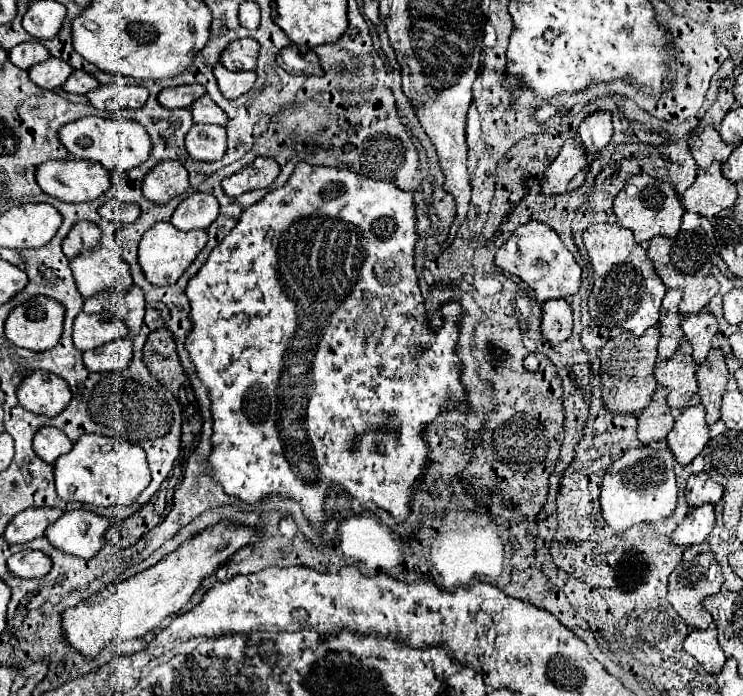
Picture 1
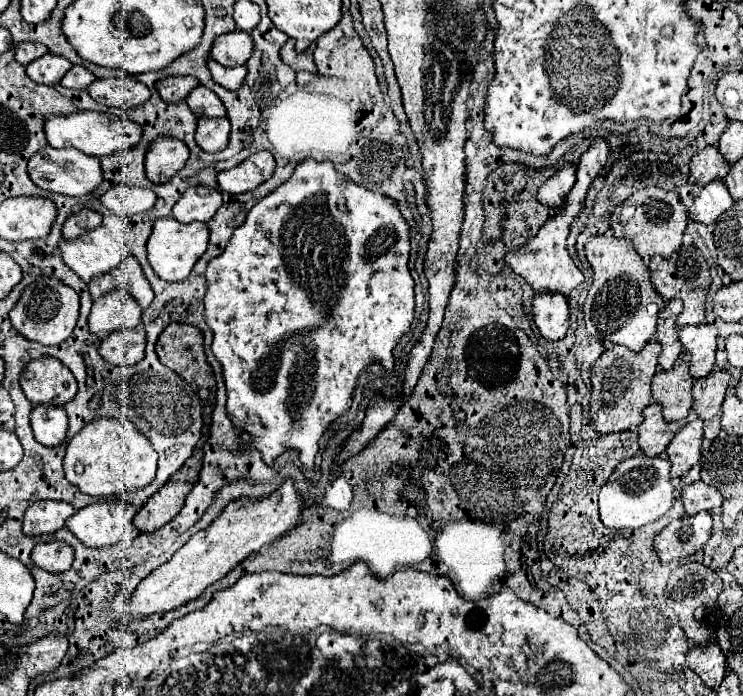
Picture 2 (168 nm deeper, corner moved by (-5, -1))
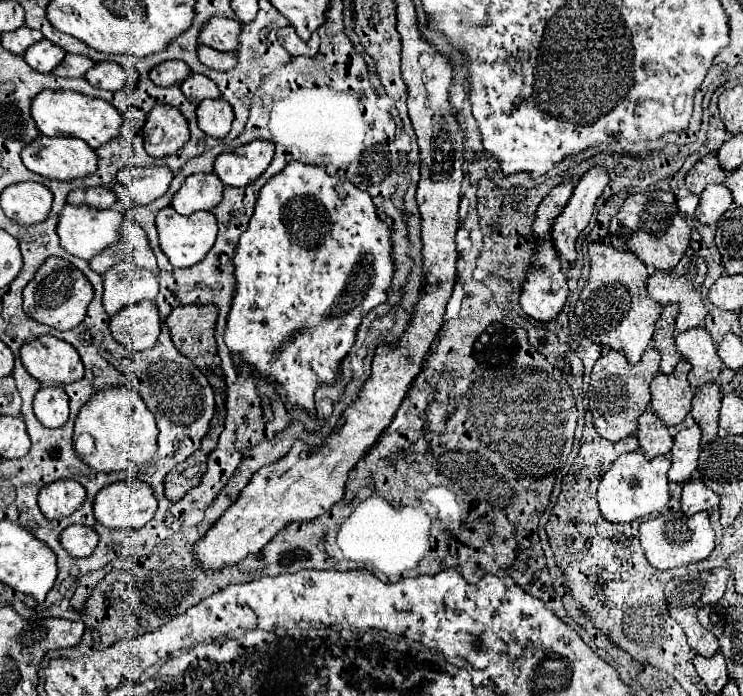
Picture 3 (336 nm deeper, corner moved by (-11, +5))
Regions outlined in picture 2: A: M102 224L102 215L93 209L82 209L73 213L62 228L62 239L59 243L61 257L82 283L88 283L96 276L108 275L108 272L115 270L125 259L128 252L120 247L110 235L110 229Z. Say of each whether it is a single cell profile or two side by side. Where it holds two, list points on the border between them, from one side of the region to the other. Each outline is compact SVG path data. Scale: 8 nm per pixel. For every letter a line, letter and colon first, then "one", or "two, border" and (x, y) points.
A: two, border (100, 226), (98, 225), (70, 241), (61, 239)

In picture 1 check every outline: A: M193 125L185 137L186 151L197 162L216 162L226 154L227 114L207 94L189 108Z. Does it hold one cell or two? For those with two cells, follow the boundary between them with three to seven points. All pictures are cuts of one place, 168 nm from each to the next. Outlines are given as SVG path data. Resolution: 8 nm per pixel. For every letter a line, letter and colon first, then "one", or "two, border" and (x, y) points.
A: two, border (194, 124), (213, 123), (224, 127)

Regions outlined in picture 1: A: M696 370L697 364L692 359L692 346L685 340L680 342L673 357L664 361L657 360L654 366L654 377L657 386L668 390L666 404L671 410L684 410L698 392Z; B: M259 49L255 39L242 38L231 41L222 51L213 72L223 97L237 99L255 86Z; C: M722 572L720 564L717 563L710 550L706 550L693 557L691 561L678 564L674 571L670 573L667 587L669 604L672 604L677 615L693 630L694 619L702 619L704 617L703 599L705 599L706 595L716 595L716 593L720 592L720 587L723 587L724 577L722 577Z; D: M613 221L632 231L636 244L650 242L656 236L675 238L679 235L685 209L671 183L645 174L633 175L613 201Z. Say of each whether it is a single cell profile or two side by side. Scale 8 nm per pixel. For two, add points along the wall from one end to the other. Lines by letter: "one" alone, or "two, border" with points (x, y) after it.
A: one
B: two, border (218, 62), (229, 70), (254, 70)
C: one
D: one

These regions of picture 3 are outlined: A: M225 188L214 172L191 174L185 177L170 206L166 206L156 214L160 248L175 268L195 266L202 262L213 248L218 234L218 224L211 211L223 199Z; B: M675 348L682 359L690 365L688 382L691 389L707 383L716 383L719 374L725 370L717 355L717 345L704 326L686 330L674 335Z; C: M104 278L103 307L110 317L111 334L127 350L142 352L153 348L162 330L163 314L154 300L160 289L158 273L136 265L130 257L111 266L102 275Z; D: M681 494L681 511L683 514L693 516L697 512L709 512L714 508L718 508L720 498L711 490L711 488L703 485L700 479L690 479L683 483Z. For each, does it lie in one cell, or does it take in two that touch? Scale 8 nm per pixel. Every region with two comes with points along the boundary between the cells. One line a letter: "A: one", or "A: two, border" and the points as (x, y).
A: two, border (170, 204), (183, 215), (203, 209), (210, 211)
B: one
C: two, border (153, 301), (151, 299), (134, 301), (125, 305), (110, 317)
D: one

